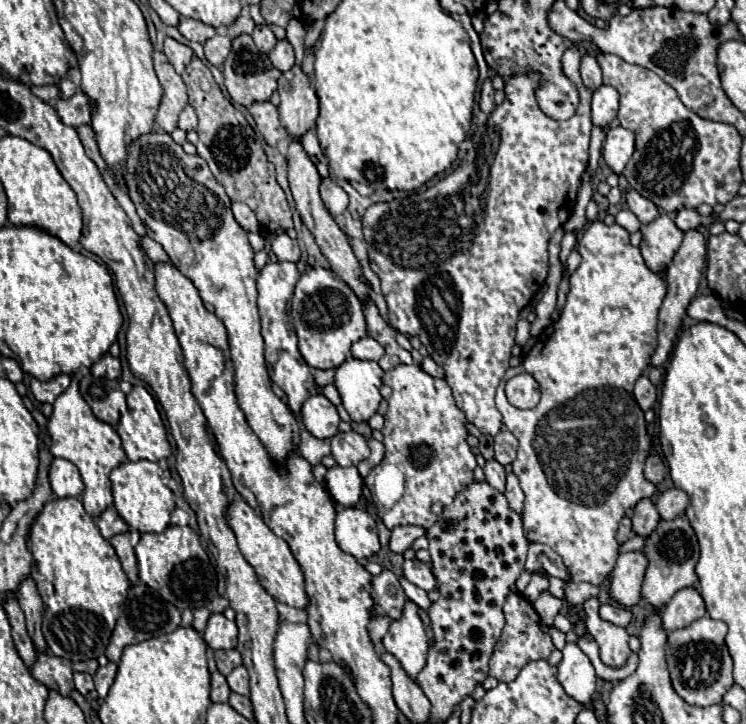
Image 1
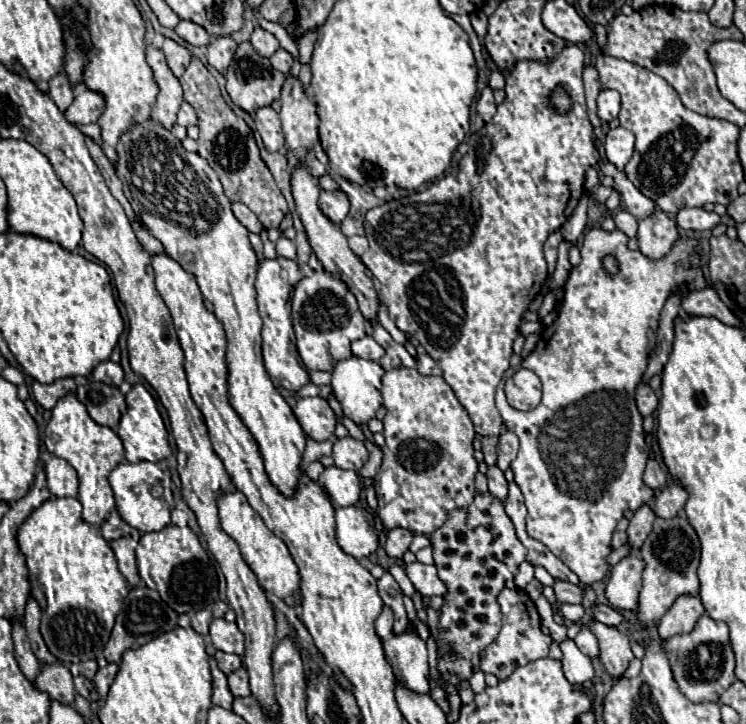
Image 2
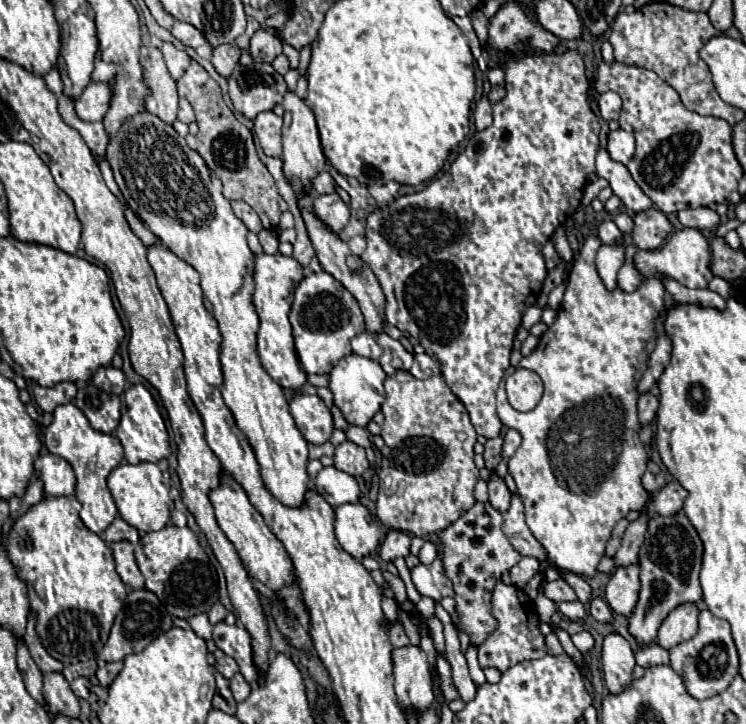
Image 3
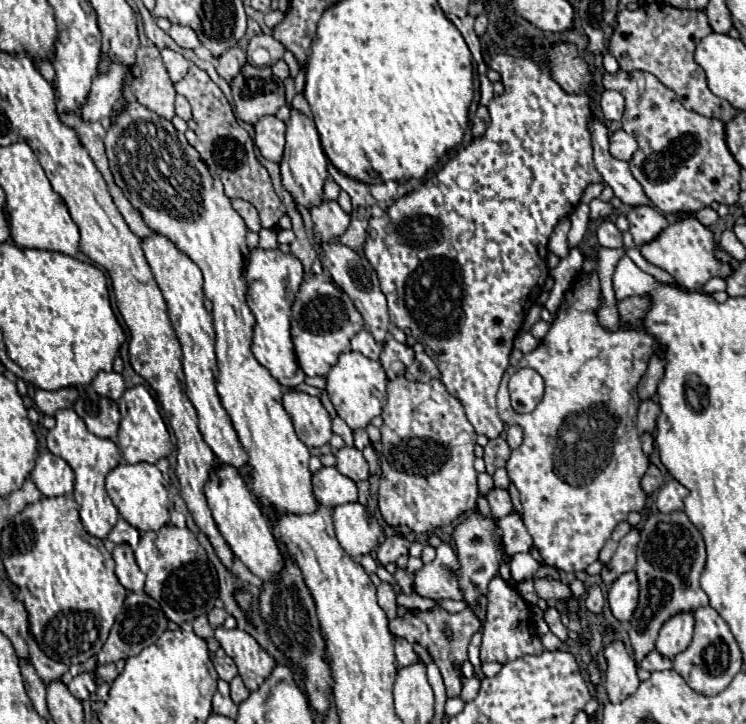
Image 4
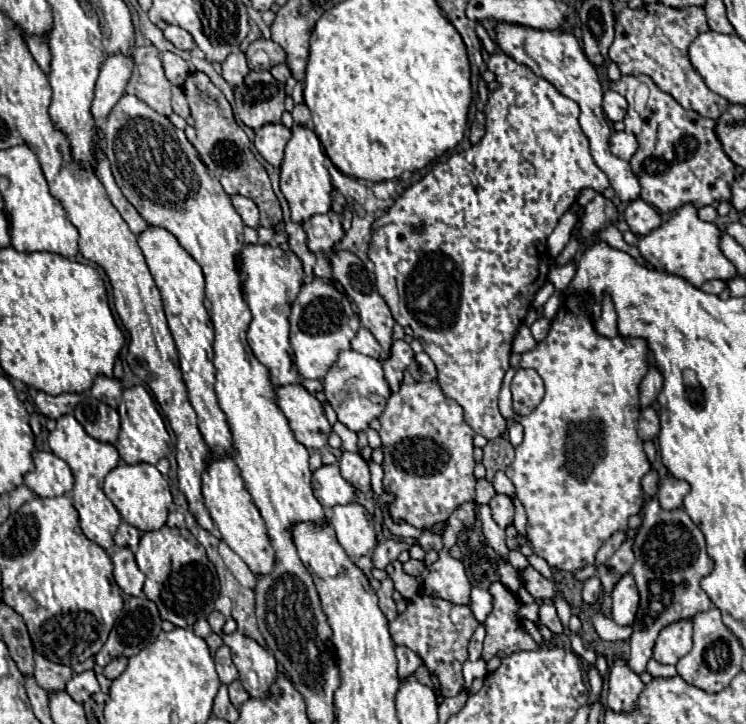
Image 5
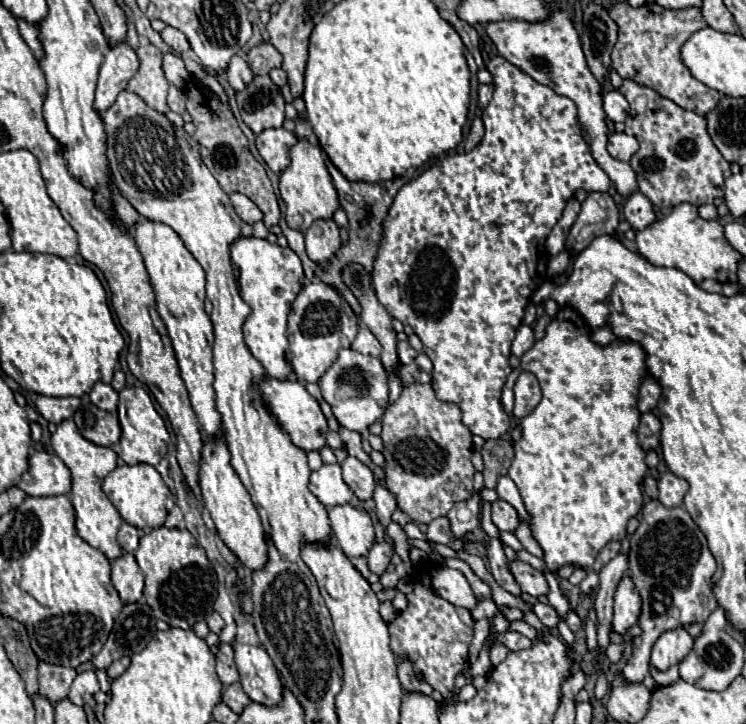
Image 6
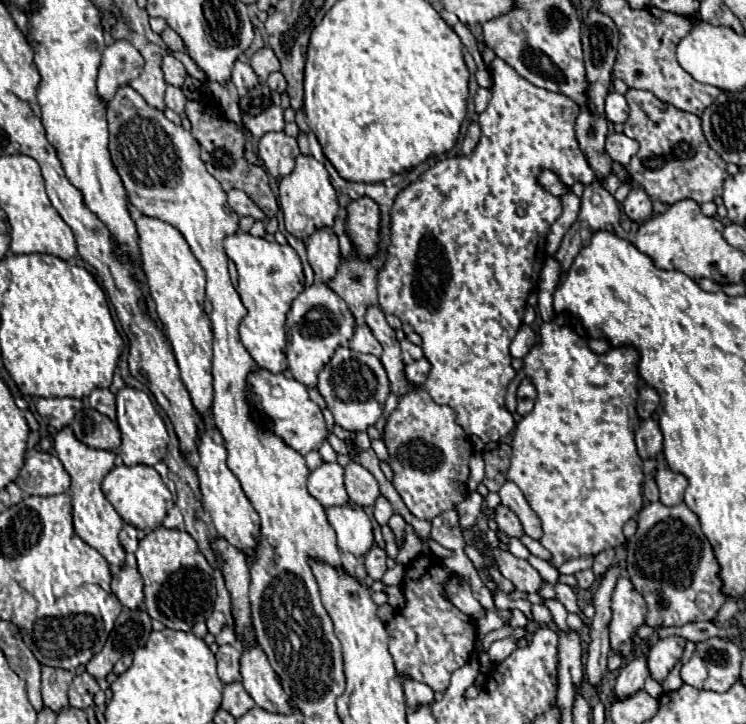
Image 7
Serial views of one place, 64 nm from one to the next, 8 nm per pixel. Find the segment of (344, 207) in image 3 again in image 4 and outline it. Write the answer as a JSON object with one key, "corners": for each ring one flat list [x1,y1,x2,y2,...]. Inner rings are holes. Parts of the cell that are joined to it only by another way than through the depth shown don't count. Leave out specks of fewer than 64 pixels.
{"corners":[[322,200,318,206,310,208,312,214,312,234,314,240,332,240,344,234,344,230,350,224,350,216,340,208,336,200]]}

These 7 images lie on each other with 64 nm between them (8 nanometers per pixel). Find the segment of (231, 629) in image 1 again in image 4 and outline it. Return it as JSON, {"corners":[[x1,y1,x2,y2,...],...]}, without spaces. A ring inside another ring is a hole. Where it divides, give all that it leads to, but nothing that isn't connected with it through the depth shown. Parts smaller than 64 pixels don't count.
{"corners":[[218,626,214,636,218,644,224,648,224,652,236,662,246,688,256,690,274,668,272,656,264,652,260,644,240,628,226,630,224,626]]}

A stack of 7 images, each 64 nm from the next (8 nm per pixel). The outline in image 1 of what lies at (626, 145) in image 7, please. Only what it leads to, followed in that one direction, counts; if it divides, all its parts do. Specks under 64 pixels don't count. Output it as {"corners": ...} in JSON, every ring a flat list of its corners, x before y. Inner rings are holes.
{"corners":[[622,126,610,128,606,132,606,140,602,146,602,158,612,172,620,174,624,166,628,164,628,160,632,158,632,152,634,152,634,134,632,132,628,132]]}

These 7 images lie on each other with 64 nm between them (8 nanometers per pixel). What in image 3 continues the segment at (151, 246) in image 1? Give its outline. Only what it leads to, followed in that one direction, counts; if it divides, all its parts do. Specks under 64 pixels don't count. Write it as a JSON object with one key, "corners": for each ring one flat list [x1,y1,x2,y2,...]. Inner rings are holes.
{"corners":[[124,206,124,214,126,214,126,220,128,220,128,224,130,224,130,228,132,228,132,232,142,240,142,244,144,246,152,246,152,244,156,244,156,236,144,226,144,222,128,208,128,206]]}

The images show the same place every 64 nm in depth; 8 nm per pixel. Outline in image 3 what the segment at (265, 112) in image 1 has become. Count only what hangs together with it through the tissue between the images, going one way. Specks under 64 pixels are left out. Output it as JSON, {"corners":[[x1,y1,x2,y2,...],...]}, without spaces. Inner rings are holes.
{"corners":[[260,112,254,118,256,134,262,150,268,156,282,156,282,118,270,112]]}

